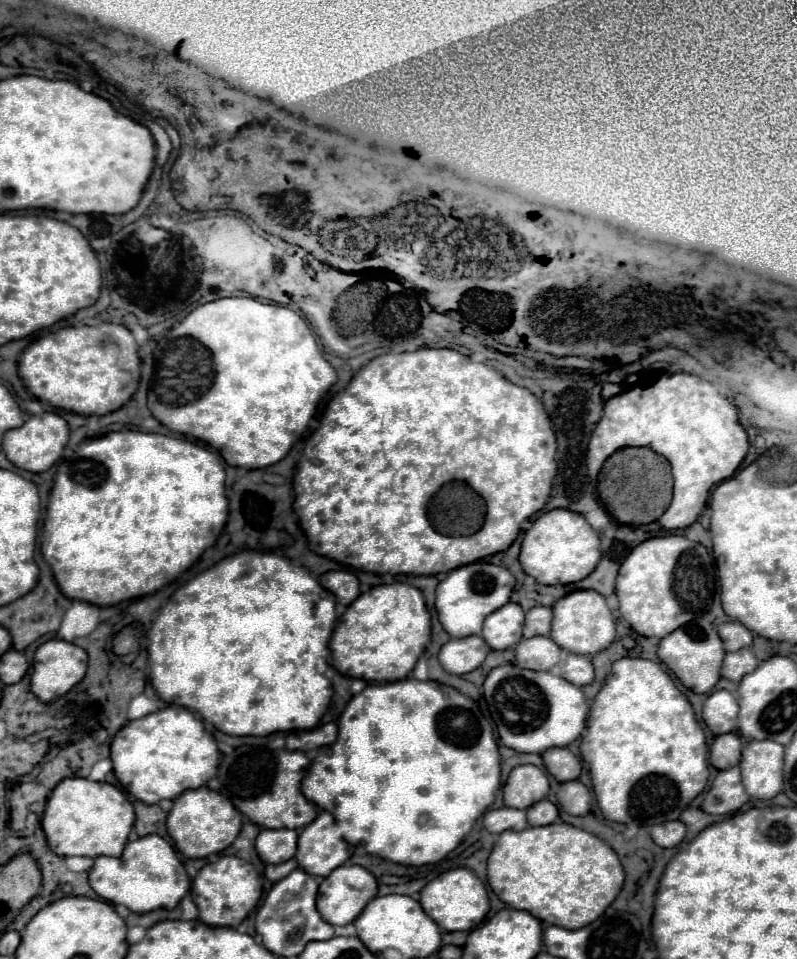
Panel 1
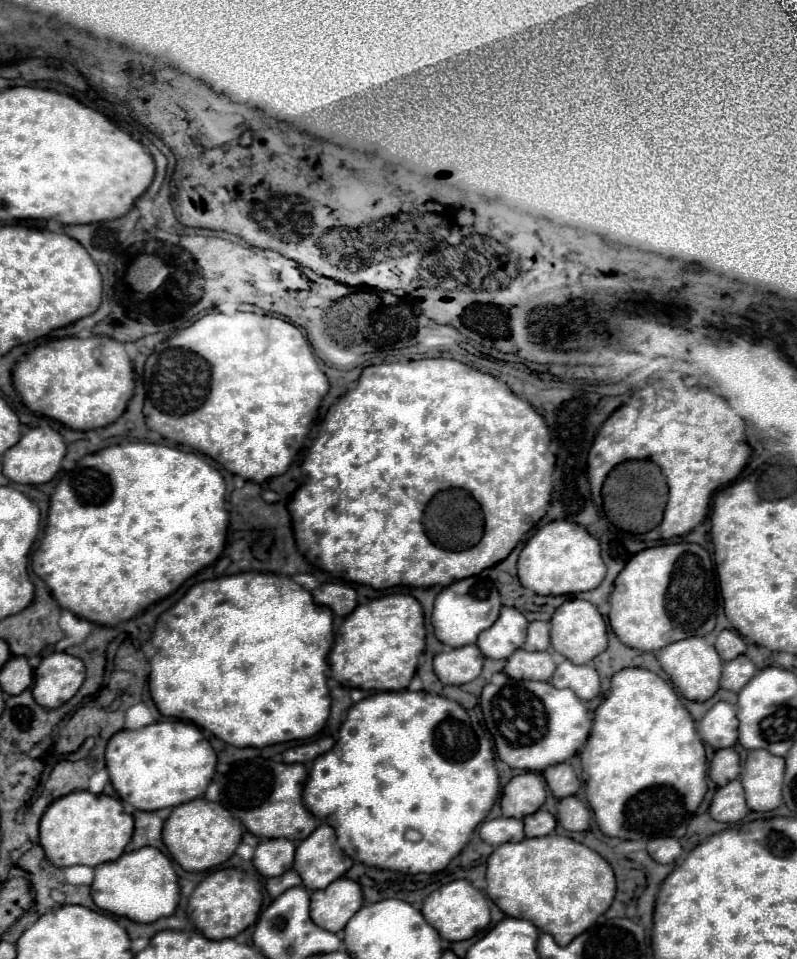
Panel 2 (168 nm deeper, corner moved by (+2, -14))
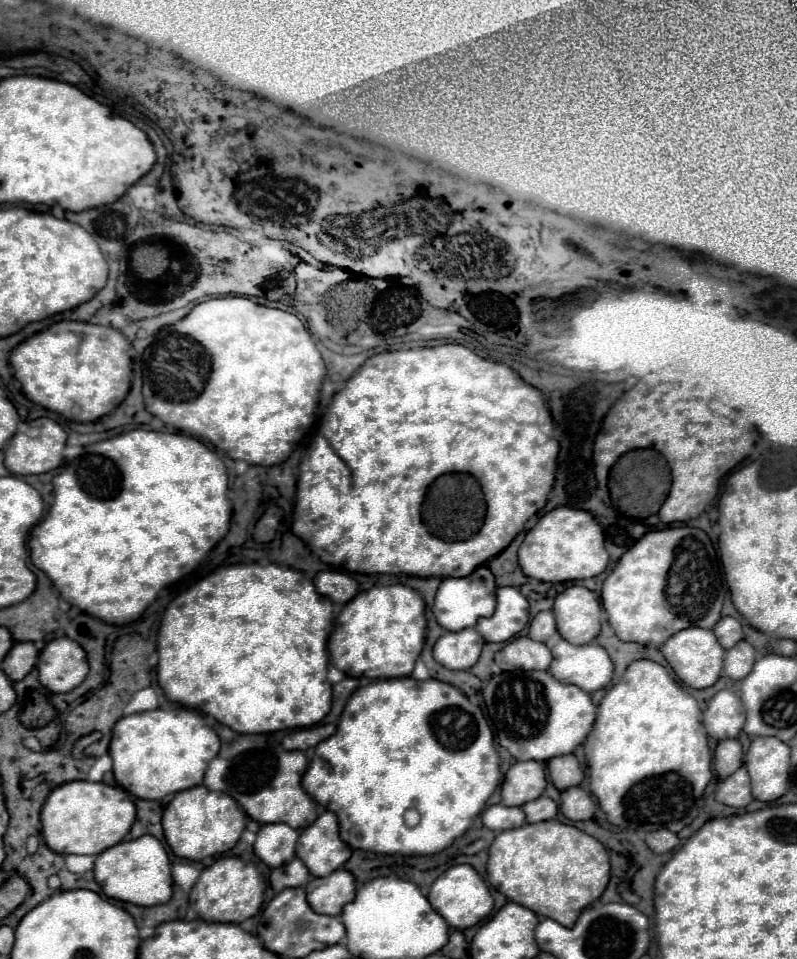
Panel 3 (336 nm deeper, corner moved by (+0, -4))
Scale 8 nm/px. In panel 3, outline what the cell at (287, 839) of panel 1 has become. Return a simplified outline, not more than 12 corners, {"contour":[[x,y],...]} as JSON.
{"contour":[[263,824],[253,844],[271,868],[295,858],[299,832]]}

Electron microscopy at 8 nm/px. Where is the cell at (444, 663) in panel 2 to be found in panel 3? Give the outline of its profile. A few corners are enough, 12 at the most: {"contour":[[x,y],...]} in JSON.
{"contour":[[475,628],[445,632],[433,656],[449,670],[469,670],[485,640]]}

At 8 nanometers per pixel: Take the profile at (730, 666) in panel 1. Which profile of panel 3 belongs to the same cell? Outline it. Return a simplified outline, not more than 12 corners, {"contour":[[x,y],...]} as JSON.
{"contour":[[745,640],[725,652],[725,674],[745,678],[755,648]]}

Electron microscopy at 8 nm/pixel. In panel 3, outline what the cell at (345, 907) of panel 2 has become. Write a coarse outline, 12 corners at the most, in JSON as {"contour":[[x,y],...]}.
{"contour":[[339,868],[305,886],[315,912],[337,916],[355,896],[355,878]]}

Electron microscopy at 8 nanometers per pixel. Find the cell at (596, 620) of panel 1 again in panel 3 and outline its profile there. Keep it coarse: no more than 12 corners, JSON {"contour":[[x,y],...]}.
{"contour":[[569,586],[555,598],[557,630],[589,644],[601,630],[595,592]]}

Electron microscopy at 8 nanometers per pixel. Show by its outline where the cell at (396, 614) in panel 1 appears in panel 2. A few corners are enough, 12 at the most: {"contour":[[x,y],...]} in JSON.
{"contour":[[421,604],[357,606],[329,654],[345,688],[405,690],[425,650]]}

